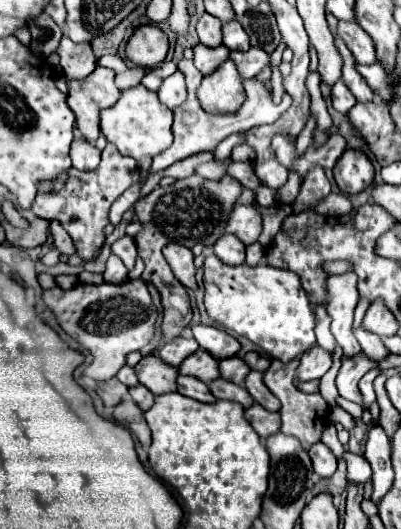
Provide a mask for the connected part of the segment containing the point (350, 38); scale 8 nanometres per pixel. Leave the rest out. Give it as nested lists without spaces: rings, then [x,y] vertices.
[[[338,23],[338,35],[344,39],[348,49],[352,51],[354,59],[360,65],[372,65],[376,63],[376,47],[372,37],[360,27],[360,25],[342,25]]]

